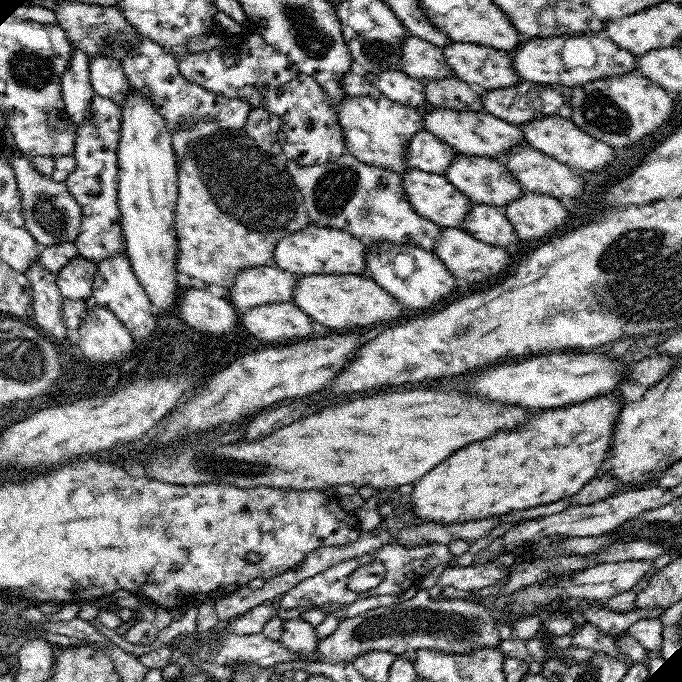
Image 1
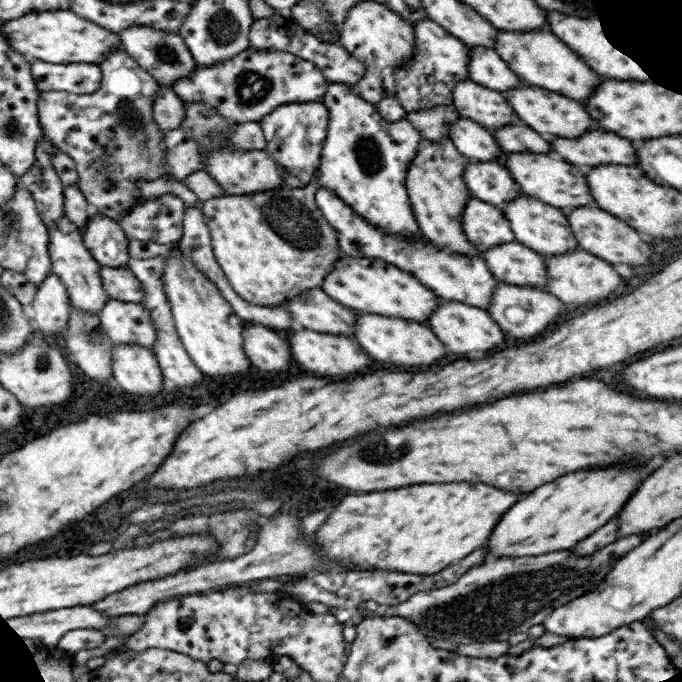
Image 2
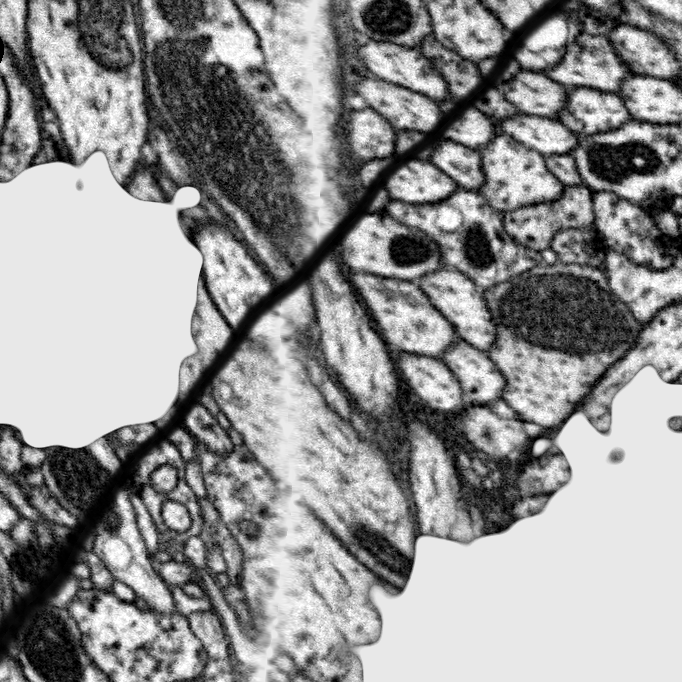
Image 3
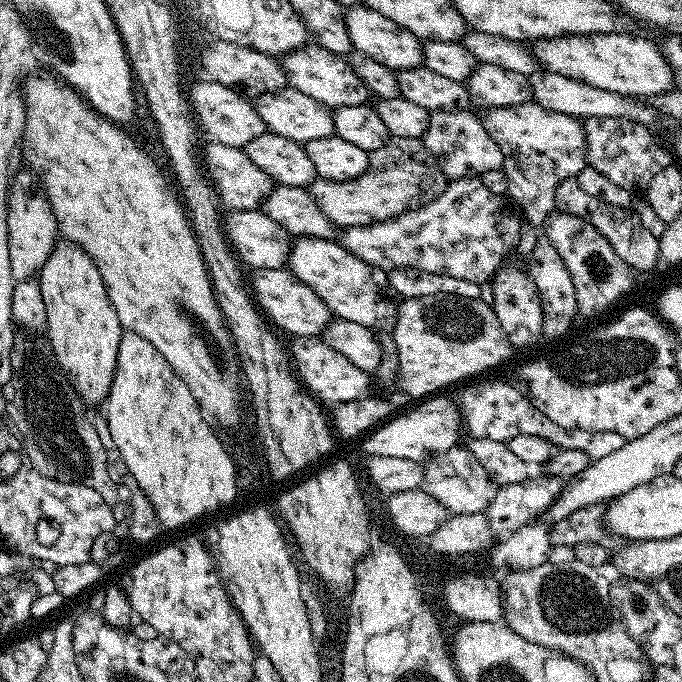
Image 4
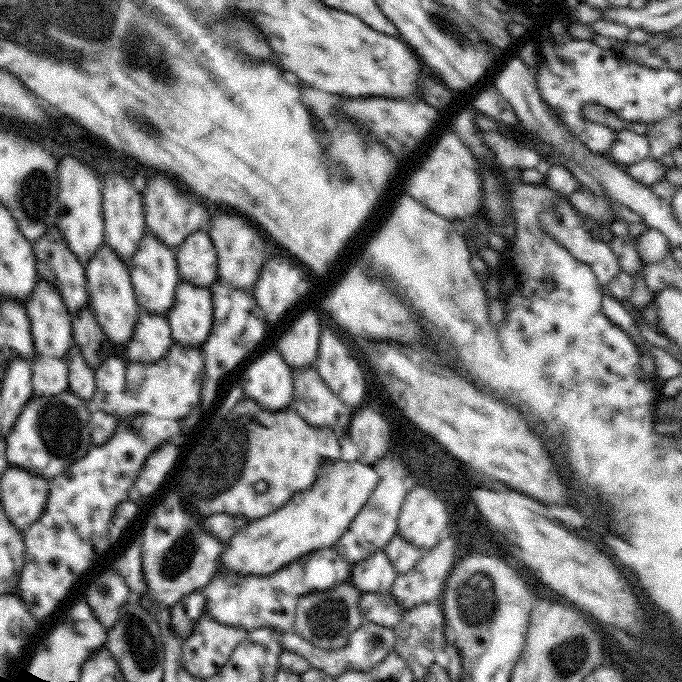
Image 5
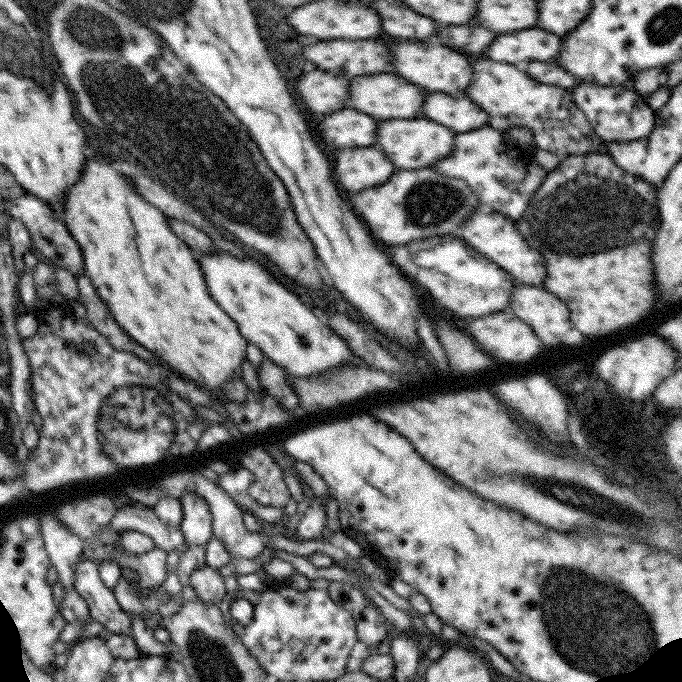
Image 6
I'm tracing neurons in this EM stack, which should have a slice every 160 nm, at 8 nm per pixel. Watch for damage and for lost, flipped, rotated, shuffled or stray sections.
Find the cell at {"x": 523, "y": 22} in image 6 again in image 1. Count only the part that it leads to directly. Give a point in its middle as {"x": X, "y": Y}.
{"x": 420, "y": 61}

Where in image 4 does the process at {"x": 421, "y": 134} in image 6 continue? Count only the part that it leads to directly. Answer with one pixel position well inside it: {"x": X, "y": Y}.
{"x": 333, "y": 159}

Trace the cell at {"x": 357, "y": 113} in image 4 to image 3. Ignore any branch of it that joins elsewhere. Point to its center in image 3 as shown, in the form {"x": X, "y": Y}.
{"x": 463, "y": 165}

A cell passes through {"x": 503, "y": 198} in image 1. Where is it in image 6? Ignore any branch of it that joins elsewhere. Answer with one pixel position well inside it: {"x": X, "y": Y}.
{"x": 384, "y": 96}

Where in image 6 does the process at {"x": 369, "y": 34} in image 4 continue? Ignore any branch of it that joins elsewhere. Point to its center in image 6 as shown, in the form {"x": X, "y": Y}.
{"x": 452, "y": 6}

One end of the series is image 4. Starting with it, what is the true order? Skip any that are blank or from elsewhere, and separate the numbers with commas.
4, 2, 5, 1, 3, 6

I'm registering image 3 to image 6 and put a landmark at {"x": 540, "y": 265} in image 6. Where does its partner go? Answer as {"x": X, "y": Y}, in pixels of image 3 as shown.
{"x": 510, "y": 342}

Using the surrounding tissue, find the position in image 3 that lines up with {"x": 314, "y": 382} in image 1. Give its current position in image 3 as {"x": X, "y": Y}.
{"x": 344, "y": 386}

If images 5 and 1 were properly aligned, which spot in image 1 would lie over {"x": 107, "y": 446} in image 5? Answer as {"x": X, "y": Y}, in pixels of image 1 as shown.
{"x": 349, "y": 89}

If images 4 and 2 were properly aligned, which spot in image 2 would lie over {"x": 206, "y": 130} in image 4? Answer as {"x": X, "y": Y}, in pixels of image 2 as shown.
{"x": 596, "y": 318}

